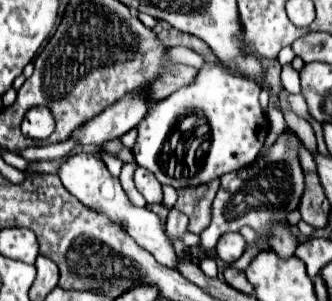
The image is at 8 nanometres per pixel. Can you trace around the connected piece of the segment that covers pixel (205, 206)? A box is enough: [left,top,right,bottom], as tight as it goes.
[178,179,220,235]

